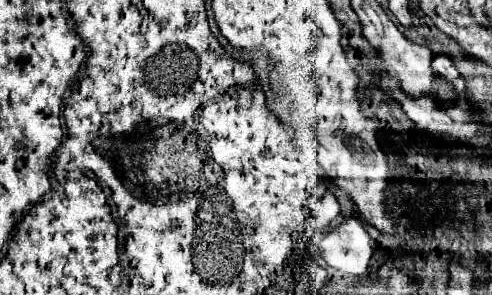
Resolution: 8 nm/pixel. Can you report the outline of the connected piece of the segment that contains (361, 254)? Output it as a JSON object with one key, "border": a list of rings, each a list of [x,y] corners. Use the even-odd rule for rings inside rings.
{"border":[[[348,218],[322,238],[316,254],[344,274],[362,276],[374,254],[372,238],[358,218]]]}

